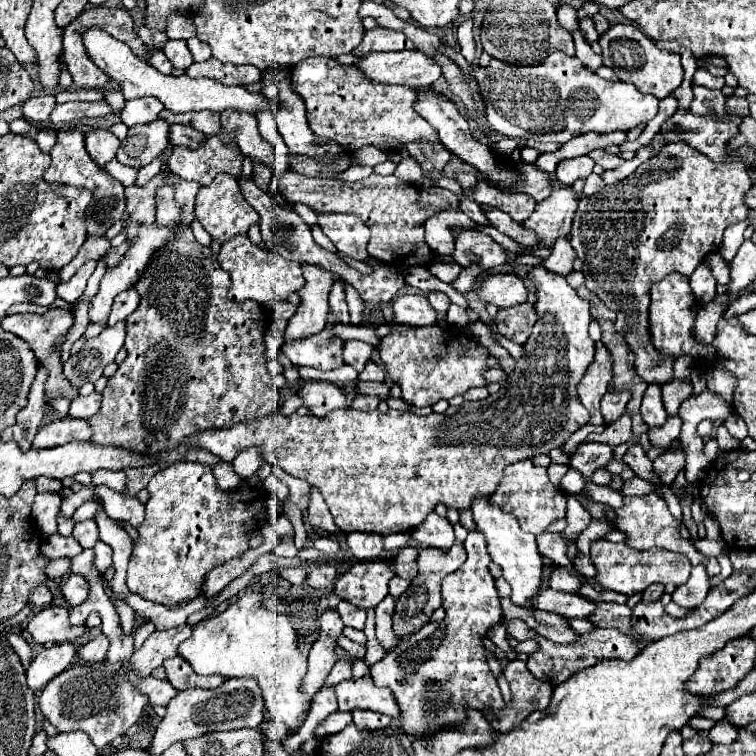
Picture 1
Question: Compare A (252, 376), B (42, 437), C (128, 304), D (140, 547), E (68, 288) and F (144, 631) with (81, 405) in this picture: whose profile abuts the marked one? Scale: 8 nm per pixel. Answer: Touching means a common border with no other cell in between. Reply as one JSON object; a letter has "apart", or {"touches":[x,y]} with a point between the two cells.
{"A":{"touches":[99,408]},"B":{"touches":[78,418]},"C":"apart","D":"apart","E":"apart","F":"apart"}

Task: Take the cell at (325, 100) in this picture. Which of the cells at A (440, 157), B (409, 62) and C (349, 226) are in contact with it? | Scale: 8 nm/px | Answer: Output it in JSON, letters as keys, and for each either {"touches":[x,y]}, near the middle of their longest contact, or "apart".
{"A":{"touches":[420,140]},"B":{"touches":[380,81]},"C":"apart"}

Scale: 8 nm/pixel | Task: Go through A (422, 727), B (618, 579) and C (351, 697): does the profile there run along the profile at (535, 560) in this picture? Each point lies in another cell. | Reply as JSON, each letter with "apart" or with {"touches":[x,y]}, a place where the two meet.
{"A":{"touches":[486,543]},"B":"apart","C":"apart"}

